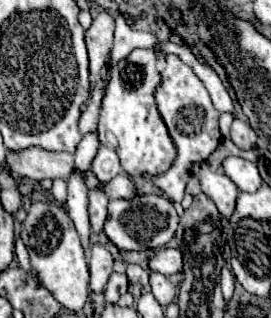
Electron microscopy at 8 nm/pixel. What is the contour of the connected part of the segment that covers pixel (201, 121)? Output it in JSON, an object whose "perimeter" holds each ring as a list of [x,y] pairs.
{"perimeter":[[[176,55],[166,57],[166,69],[162,71],[162,85],[156,91],[156,103],[158,103],[158,111],[160,111],[162,119],[166,121],[168,131],[176,143],[178,157],[166,173],[156,175],[156,177],[148,175],[146,179],[150,183],[154,183],[156,187],[160,187],[172,201],[180,203],[184,197],[186,181],[190,179],[190,173],[188,173],[190,165],[196,161],[206,161],[220,145],[220,139],[222,139],[222,133],[218,129],[220,111],[214,109],[210,95],[208,95],[206,87],[202,85],[202,81]]]}

